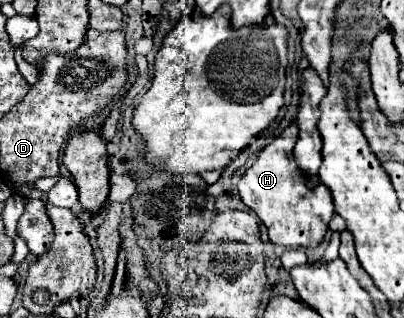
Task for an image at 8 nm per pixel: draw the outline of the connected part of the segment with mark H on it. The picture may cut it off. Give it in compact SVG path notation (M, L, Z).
M291 121L279 137L275 137L261 153L257 161L241 177L237 189L243 203L257 213L269 231L269 241L281 247L313 247L321 243L327 223L335 213L333 195L321 181L311 189L307 175L295 163L293 143L297 141L297 123Z

